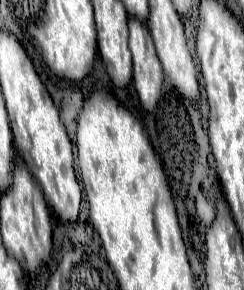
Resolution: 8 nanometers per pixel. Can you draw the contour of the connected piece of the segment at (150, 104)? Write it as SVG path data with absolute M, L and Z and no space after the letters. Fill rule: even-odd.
M136 18L128 20L130 26L130 52L132 52L132 70L134 70L134 88L140 98L140 106L146 112L152 112L158 104L164 72L160 60L156 58L156 50L152 46L152 36L148 34L146 24L136 22Z

